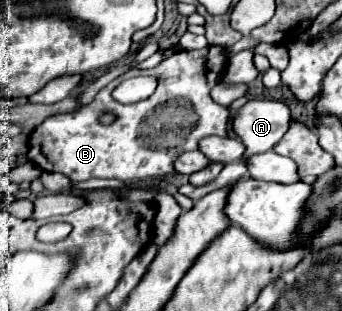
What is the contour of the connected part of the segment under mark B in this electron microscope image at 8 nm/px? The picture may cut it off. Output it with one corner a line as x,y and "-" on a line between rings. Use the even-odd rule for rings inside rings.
208,45
200,51
176,51
172,57
164,59
158,67
144,71
144,75
156,75
158,77
158,87
156,87
154,95
150,95
144,101
132,103
132,105
122,105
122,103
114,101
112,91
122,81
122,77
118,77
112,83
108,83
96,95
96,99
90,105
86,105
82,109
76,109
72,113
52,115
40,127
36,127
34,133
30,135
28,157
42,171
58,171
58,173
64,173
66,177
70,177
72,181
86,181
86,179
98,177
98,179
118,179
122,183
138,183
138,181
144,181
144,179
156,179
156,177
170,175
170,173
174,173
174,161
184,151
198,149
198,141
202,137
210,137
210,135
226,137
228,135
228,123
230,123
230,117
232,117
230,107
218,105
210,97
210,89
214,85
218,85
224,69
226,69
226,63
228,63
226,49
218,47
218,45
-
176,103
184,103
188,107
186,115
178,115
178,111
174,107
-
104,113
114,113
116,121
112,121
110,125
102,125
100,117
-
146,121
148,121
148,141
142,141
142,131
146,127
-
182,131
186,131
188,137
182,143
176,143
178,137
182,135

